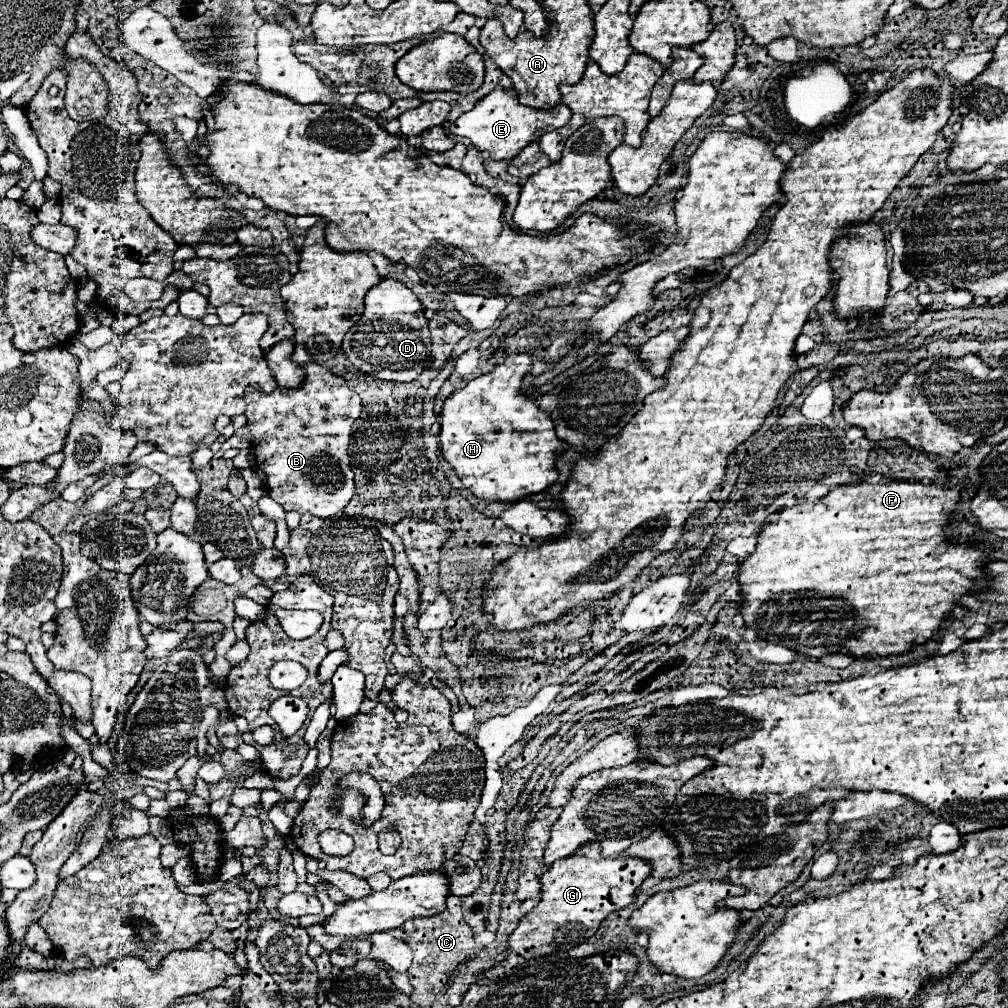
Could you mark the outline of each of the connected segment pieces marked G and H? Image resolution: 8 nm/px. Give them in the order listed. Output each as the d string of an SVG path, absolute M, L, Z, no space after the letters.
M596 840L580 846L572 856L554 862L552 868L542 874L542 900L510 934L510 950L530 960L586 942L608 914L620 910L622 904L632 904L636 890L650 874L652 866L646 860L632 856L602 858Z
M512 354L492 372L474 378L462 390L456 390L442 408L440 448L444 460L456 470L462 484L474 496L486 502L518 502L530 494L538 494L552 486L558 478L556 456L568 450L568 444L554 432L554 422L548 412L536 406L536 398L522 392L522 380L532 370L532 356Z

